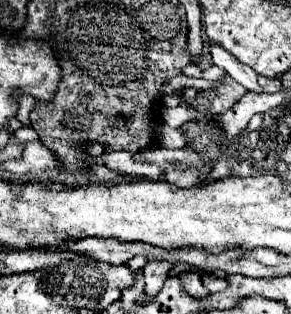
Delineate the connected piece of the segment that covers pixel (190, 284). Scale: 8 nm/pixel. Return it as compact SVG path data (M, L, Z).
M187 272L183 276L183 288L191 294L191 296L197 296L197 298L205 298L207 292L205 292L205 286L201 284L201 278L197 272Z

